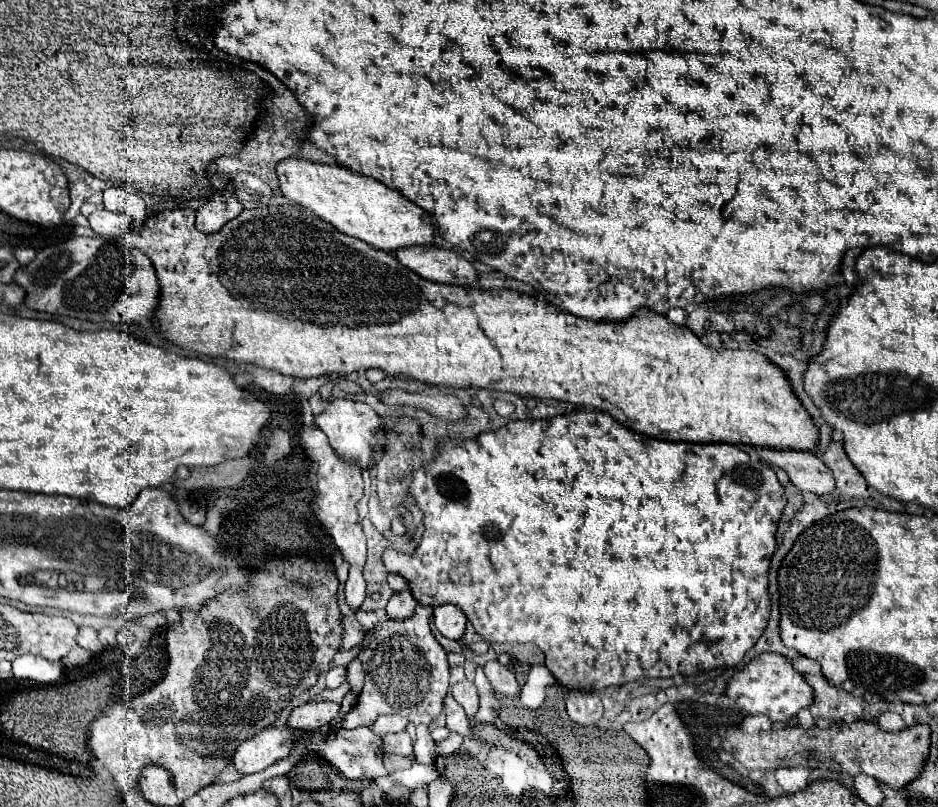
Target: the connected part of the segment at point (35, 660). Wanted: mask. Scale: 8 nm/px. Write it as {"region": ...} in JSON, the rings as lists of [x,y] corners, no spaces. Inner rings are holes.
{"region":[[[19,656],[13,660],[13,676],[15,678],[25,678],[41,684],[51,684],[63,674],[63,662],[55,660],[43,660],[43,656]]]}

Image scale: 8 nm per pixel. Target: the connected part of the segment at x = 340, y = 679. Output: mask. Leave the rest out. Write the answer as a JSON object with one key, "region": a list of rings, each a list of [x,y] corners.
{"region":[[[335,666],[327,672],[327,688],[339,688],[343,682],[347,682],[347,668]]]}

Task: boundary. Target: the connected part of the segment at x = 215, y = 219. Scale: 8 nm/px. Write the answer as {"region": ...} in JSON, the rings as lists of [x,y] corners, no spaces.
{"region":[[[213,194],[211,200],[197,210],[195,226],[197,226],[197,230],[201,230],[205,234],[213,234],[213,232],[221,230],[229,220],[239,216],[241,210],[243,210],[243,206],[235,198],[231,198],[227,194]]]}

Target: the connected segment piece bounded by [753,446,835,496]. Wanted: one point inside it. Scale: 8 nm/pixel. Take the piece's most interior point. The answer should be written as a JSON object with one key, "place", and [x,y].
{"place":[806,471]}

